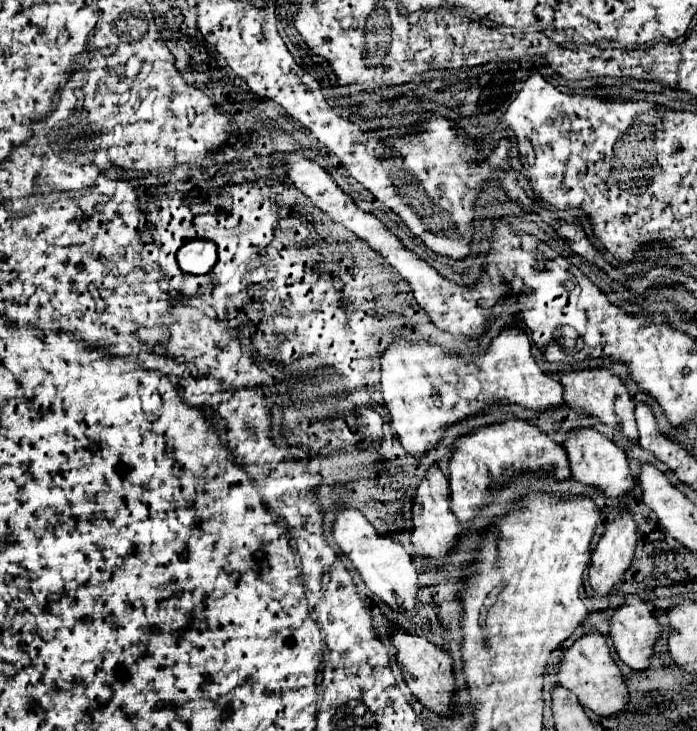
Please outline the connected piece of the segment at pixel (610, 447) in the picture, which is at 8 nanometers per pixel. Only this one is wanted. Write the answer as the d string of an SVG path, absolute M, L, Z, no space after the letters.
M577 429L577 431L567 433L567 437L569 439L565 443L565 451L567 451L569 463L571 463L571 473L573 473L575 481L579 481L581 485L587 485L587 487L595 487L605 497L615 499L615 501L621 501L633 493L635 477L629 467L625 451L621 451L615 443L611 443L597 429Z

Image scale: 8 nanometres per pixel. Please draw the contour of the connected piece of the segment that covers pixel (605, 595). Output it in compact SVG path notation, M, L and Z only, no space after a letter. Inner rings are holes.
M629 513L619 515L613 523L607 525L603 537L599 539L593 557L591 557L591 565L589 565L589 585L591 585L591 597L595 599L591 613L609 609L609 595L613 593L613 589L621 583L623 573L631 567L633 561L633 553L635 553L635 545L637 545L637 525L631 519Z

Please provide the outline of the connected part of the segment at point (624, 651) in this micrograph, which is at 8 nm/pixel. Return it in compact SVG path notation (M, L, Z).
M629 595L629 603L613 611L611 619L611 639L621 661L633 671L647 671L651 667L653 647L661 637L661 625L655 619L655 603L645 603L637 595Z

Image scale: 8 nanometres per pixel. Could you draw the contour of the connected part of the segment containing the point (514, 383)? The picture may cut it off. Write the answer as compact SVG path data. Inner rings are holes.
M515 327L501 331L491 349L477 359L447 355L427 341L413 343L407 337L399 337L381 357L381 383L397 437L417 461L439 447L447 427L471 415L481 415L493 405L519 405L533 413L565 405L561 383L537 367L529 337Z

